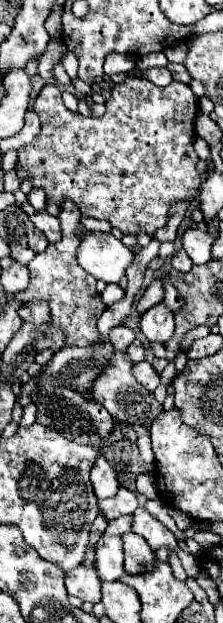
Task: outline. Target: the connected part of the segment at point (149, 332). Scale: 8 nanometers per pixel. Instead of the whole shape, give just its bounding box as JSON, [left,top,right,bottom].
[140,303,174,343]

